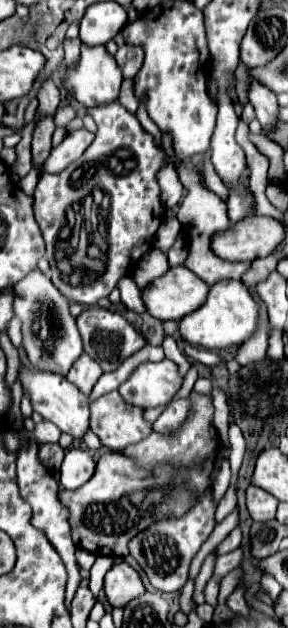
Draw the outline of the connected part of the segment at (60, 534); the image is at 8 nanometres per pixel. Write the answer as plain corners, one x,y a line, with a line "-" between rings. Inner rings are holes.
31,442
27,448
19,450
17,452
17,486
19,486
19,494
21,498
31,506
33,510
33,518
31,518
31,524
39,530
45,532
47,540
55,546
55,550
59,552
61,560
65,562
65,568
67,568
67,580
65,591
65,603
70,610
70,604
73,600
75,590
79,586
79,566
75,562
75,546
71,542
71,528
69,528
69,522
67,522
67,508
59,502
57,498
57,492
59,492
59,486
57,486
57,480
53,478
53,474
43,466
43,462
39,460
39,446
35,442

